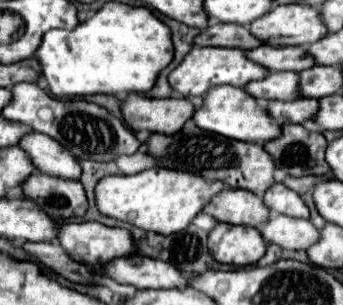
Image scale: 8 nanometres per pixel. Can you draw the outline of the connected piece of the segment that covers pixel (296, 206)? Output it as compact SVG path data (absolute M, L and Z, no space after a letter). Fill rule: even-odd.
M275 184L275 188L269 188L263 196L263 202L271 208L273 214L287 214L305 220L309 218L309 208L301 200L301 196L283 184Z

